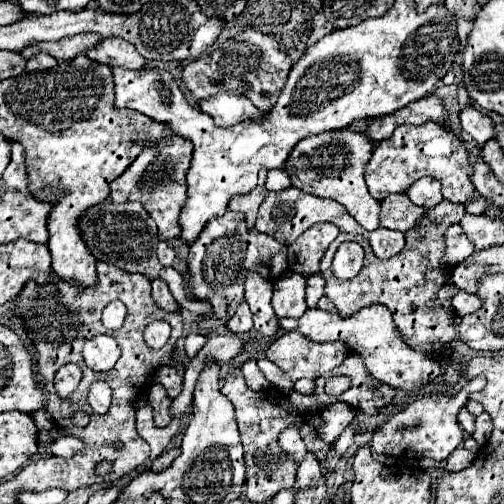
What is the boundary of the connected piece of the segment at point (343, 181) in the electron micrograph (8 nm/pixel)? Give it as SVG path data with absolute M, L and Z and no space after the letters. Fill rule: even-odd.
M338 129L338 131L324 131L318 135L308 135L294 147L290 159L286 159L286 173L290 173L292 185L300 187L302 191L318 197L330 197L342 203L348 213L366 229L374 231L380 227L380 201L376 201L364 183L364 167L372 155L372 141L358 131Z

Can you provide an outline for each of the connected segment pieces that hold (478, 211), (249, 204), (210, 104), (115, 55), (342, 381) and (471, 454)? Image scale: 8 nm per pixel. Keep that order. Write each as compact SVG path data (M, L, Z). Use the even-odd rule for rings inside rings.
M474 197L474 199L466 205L466 211L468 211L470 215L482 215L482 213L486 213L490 207L492 207L492 205L490 205L486 199Z
M266 169L260 171L260 181L258 181L258 185L256 185L254 191L250 191L250 193L246 193L246 195L240 195L240 197L232 197L232 201L230 201L230 205L228 205L232 211L242 211L242 213L246 215L248 227L254 227L258 207L260 207L260 203L264 201L264 197L268 195L268 191L266 191L266 187L264 187L264 179L266 179Z
M216 93L200 103L200 109L208 113L216 125L220 127L232 127L246 119L264 119L264 113L260 113L250 99L244 95L232 95L232 93Z
M102 39L98 47L90 47L90 51L84 53L92 61L106 63L110 67L128 67L128 69L142 69L146 67L146 59L138 55L138 51L122 41L122 39Z
M334 375L334 377L328 379L326 393L328 395L340 395L342 391L346 391L346 387L350 387L350 377L346 377L346 375Z
M458 447L448 459L434 461L434 459L420 459L422 469L444 469L444 471L462 471L466 469L476 457L476 451L468 451L464 447Z

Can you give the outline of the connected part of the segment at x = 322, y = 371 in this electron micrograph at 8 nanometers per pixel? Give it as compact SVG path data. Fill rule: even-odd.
M290 331L290 333L284 333L282 337L278 337L266 351L266 357L278 365L292 381L298 381L302 377L308 377L308 379L318 379L320 375L326 375L330 373L334 367L338 367L344 357L348 355L348 347L344 343L338 343L338 341L330 341L330 343L316 343L304 335L300 335L298 331Z

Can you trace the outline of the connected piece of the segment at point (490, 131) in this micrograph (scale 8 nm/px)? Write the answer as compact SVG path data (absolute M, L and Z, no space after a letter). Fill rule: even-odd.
M468 105L460 111L460 123L462 123L462 131L468 133L478 147L482 147L488 139L494 137L494 123L492 119L478 111L474 105Z

